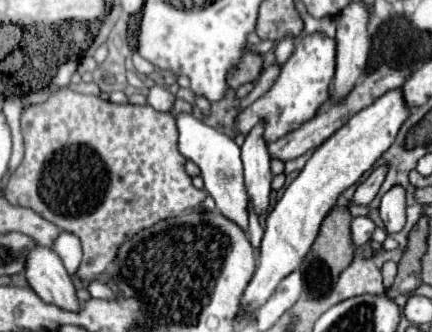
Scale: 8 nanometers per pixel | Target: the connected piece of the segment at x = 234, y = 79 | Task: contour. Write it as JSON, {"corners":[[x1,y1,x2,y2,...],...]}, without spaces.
{"corners":[[255,52,245,54,245,56,233,66,233,70,229,72,229,76,227,76,227,86,233,88,233,90,237,90,239,86,243,86,243,84,247,84,247,82,253,82,253,80,259,76,261,68,263,68,263,58,261,58,261,54,255,54]]}

